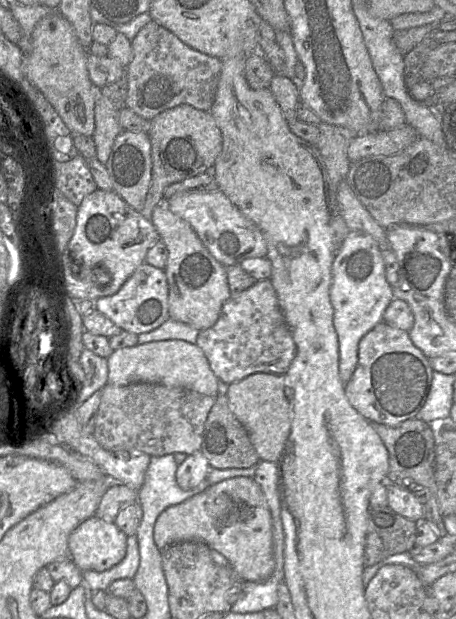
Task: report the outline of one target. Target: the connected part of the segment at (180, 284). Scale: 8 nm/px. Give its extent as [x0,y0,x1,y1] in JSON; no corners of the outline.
[150,202,232,331]

